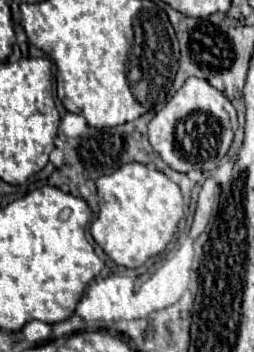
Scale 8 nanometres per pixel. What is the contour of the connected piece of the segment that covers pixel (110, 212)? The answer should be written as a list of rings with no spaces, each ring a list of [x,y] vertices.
[[[129,162],[117,172],[97,178],[97,196],[99,216],[91,224],[91,236],[115,264],[127,268],[137,268],[163,252],[183,216],[179,186],[163,172],[139,162]]]

